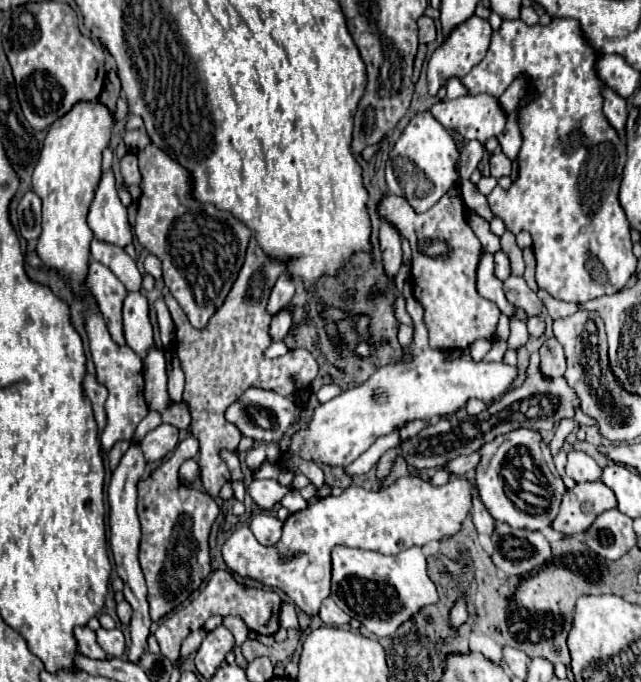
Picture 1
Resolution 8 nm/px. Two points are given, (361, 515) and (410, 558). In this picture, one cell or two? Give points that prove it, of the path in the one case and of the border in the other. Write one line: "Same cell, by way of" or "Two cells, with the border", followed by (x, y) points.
Two cells, with the border (330, 594), (332, 581), (331, 551), (335, 547), (345, 546), (360, 550), (376, 551), (383, 555), (397, 555), (397, 553), (414, 546), (424, 548)

